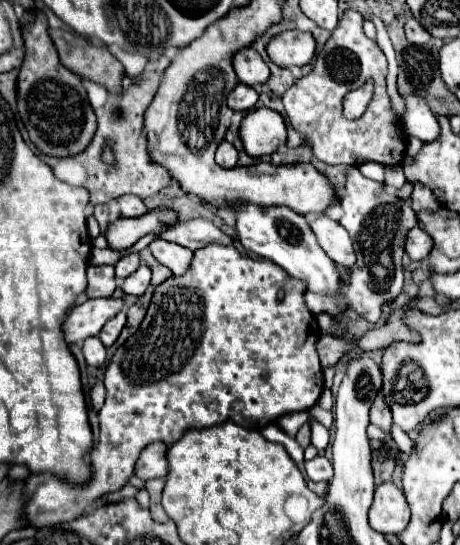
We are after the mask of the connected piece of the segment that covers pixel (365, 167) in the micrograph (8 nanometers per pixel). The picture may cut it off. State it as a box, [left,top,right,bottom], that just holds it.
[359,163,383,183]

